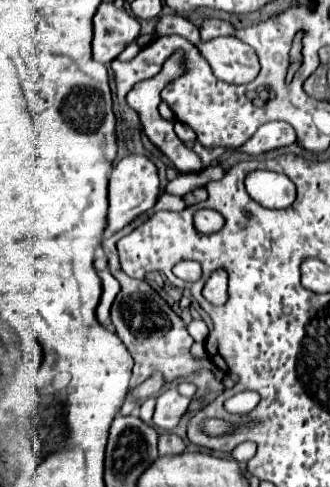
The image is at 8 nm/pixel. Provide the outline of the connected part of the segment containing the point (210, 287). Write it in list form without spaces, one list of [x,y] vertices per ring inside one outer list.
[[[222,269],[214,271],[212,277],[206,281],[202,294],[210,303],[224,303],[224,301],[227,301],[228,275]]]

